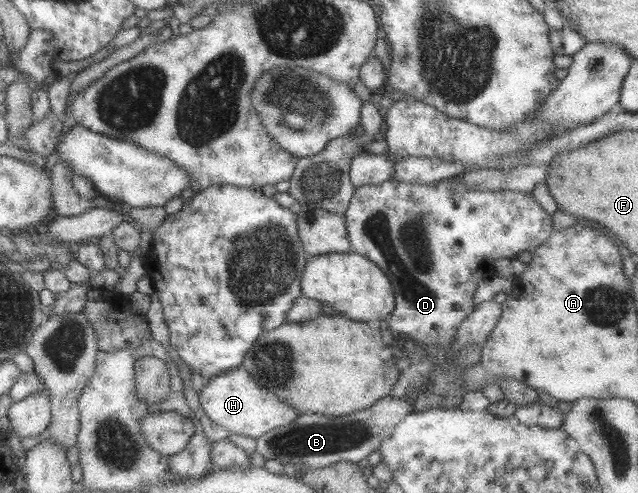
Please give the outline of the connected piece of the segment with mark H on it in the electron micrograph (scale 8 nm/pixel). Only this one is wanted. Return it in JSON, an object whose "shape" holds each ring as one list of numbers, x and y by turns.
{"shape":[[238,367,228,373,223,371,208,379,204,389,200,391,199,402,204,413,216,425,224,427,231,434,254,438,260,438,271,430,289,425,301,415,298,409,286,403,280,396,256,383,256,378,244,367]]}

